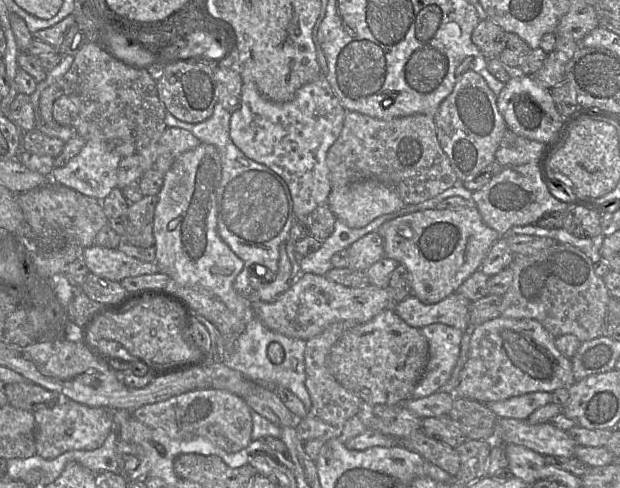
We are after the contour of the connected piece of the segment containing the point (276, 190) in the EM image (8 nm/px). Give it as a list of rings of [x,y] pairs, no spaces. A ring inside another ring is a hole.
[[[220,102],[215,104],[212,115],[203,122],[191,124],[180,121],[165,112],[165,123],[168,127],[182,128],[191,132],[201,143],[211,144],[216,147],[221,158],[222,177],[217,190],[217,226],[220,238],[229,248],[244,262],[243,269],[234,281],[234,290],[242,297],[248,298],[252,289],[249,286],[249,268],[254,264],[266,267],[270,272],[276,274],[279,263],[279,247],[290,234],[295,221],[293,213],[293,202],[286,182],[273,170],[245,156],[233,143],[230,137],[230,117]]]

